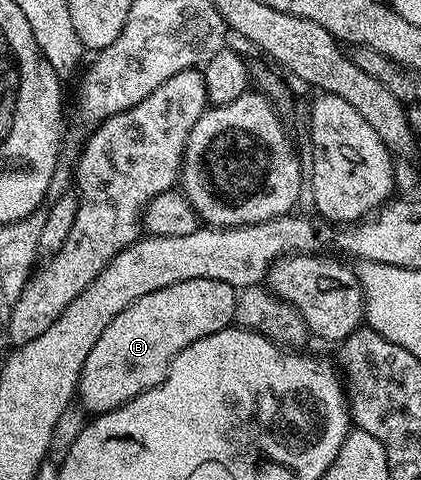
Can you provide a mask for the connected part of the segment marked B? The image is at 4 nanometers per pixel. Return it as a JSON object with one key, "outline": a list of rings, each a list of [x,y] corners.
{"outline":[[[185,279],[185,283],[173,283],[173,287],[161,287],[161,291],[153,291],[149,295],[141,295],[137,303],[125,307],[105,331],[101,331],[101,339],[89,351],[89,359],[85,359],[85,367],[79,373],[78,400],[88,414],[108,413],[110,409],[121,407],[132,401],[145,390],[153,388],[167,378],[173,359],[185,351],[185,347],[198,345],[201,339],[214,337],[217,331],[228,328],[235,319],[235,294],[237,290],[229,283],[221,283],[217,279]]]}

